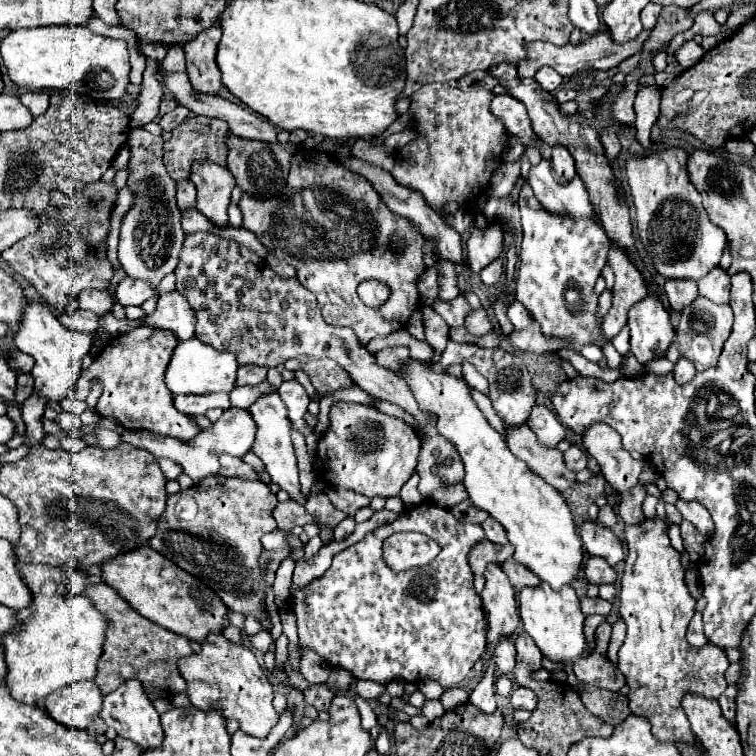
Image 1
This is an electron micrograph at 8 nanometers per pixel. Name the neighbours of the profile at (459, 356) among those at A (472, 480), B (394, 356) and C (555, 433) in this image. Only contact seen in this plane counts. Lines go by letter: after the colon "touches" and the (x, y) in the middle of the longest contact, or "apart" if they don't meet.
A: touches (437, 370)
B: apart
C: touches (530, 412)

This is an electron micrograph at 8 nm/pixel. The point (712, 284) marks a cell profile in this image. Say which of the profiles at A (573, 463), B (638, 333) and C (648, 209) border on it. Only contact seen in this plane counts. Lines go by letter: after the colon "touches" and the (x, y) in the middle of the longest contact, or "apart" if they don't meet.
A: apart
B: apart
C: touches (707, 273)

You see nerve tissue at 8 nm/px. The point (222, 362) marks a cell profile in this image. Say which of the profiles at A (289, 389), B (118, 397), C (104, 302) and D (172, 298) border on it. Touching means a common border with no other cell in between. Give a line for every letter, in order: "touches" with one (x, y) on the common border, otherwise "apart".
A: apart
B: touches (166, 370)
C: apart
D: touches (186, 339)

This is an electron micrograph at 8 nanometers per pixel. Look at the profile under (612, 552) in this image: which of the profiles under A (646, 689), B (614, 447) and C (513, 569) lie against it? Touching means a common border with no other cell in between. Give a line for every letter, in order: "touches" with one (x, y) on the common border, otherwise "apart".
A: touches (624, 547)
B: apart
C: apart

